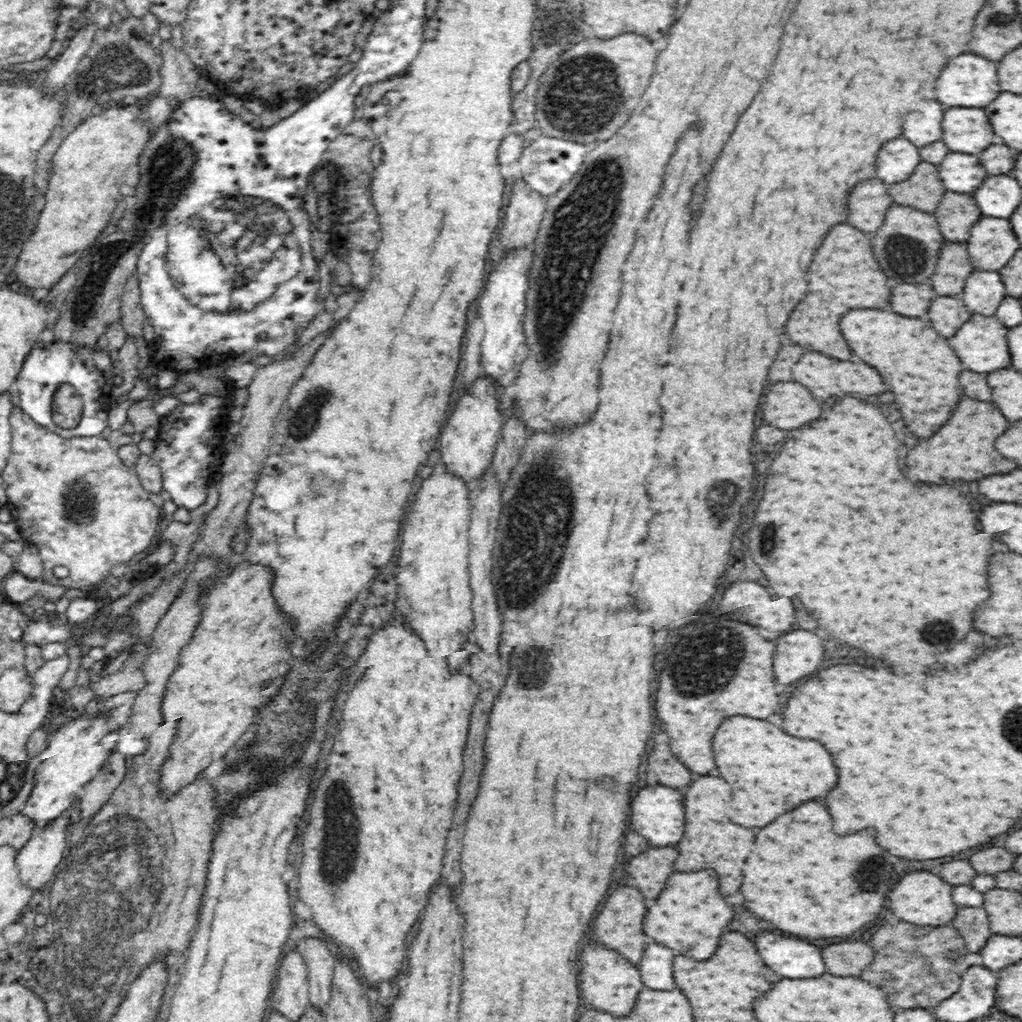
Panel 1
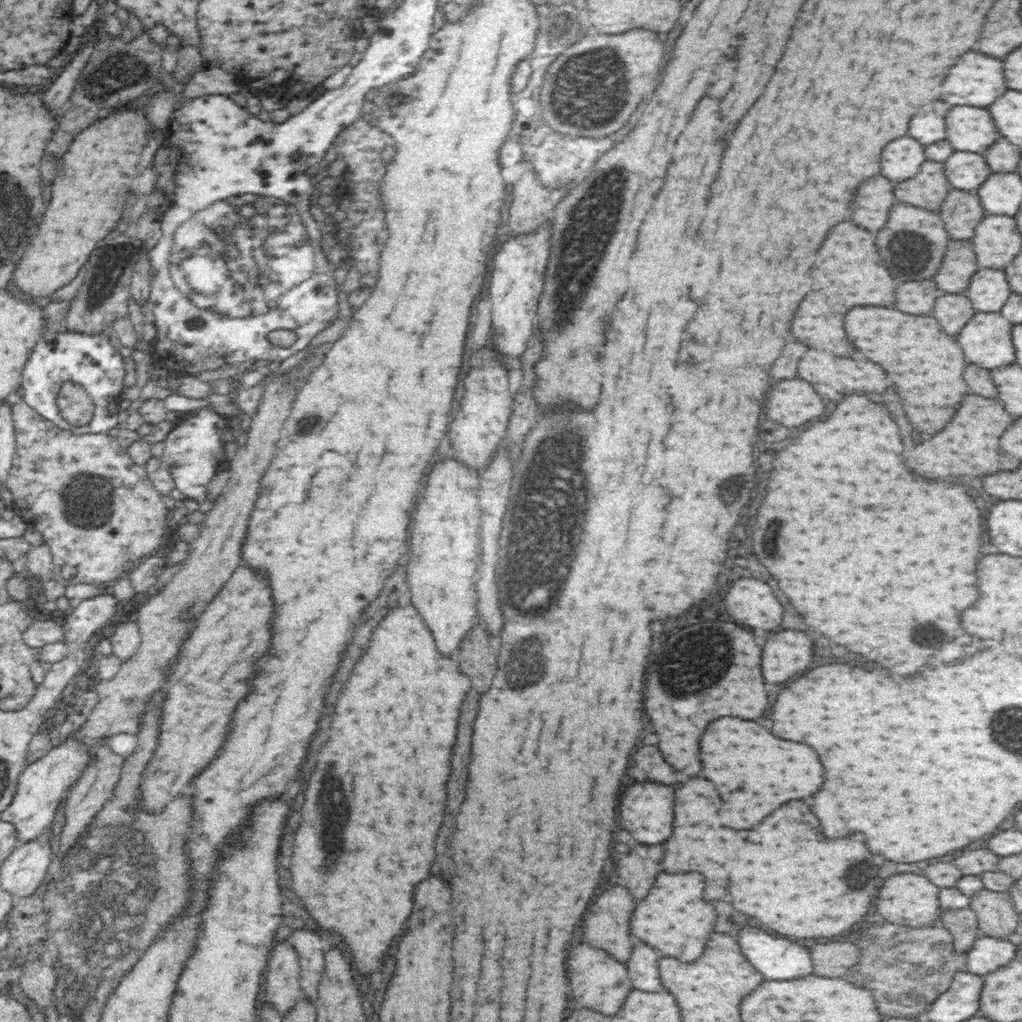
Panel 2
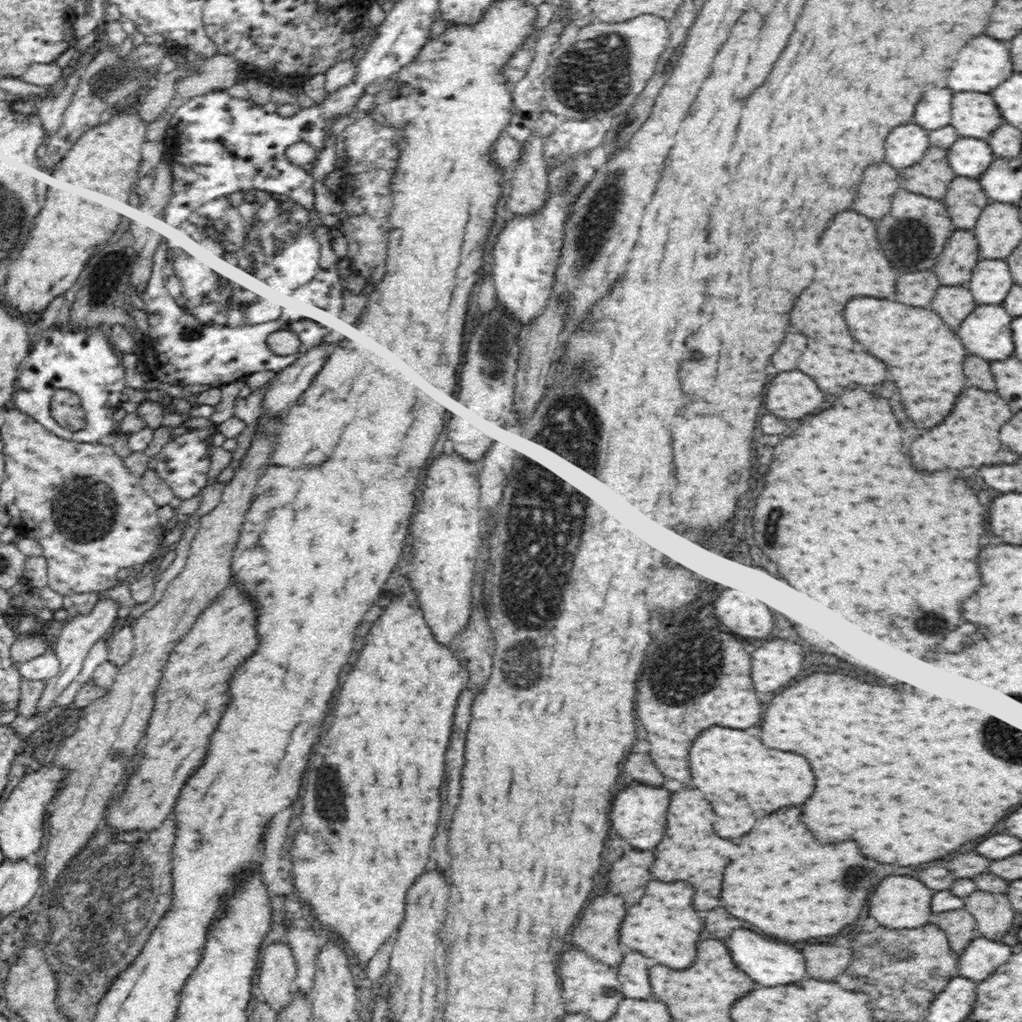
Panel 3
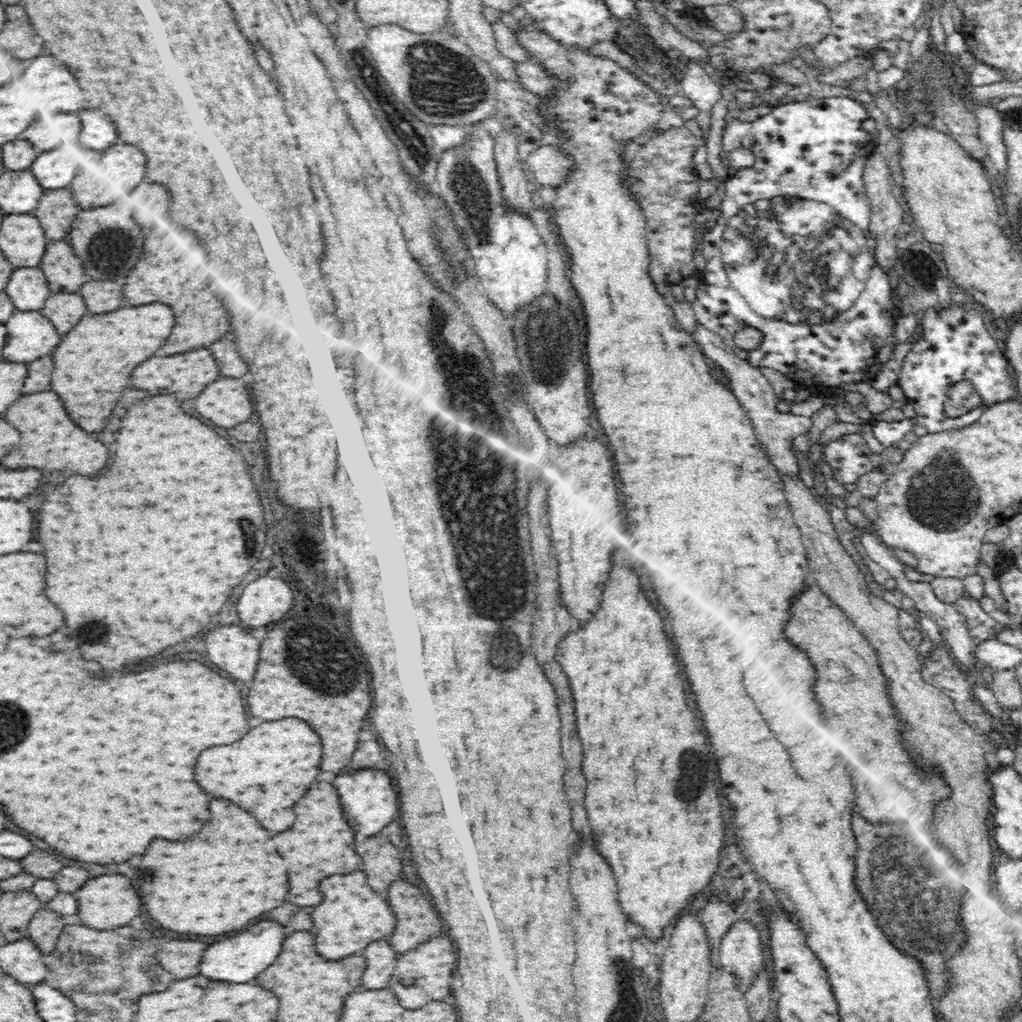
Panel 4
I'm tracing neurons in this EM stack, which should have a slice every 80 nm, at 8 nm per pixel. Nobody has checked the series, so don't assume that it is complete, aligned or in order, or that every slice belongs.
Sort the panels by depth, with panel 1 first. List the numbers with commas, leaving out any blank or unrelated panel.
1, 2, 3, 4

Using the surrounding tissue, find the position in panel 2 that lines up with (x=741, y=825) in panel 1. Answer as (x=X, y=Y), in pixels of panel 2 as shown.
(x=733, y=827)

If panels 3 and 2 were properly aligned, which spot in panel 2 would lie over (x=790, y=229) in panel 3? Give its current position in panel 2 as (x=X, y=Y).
(x=784, y=239)

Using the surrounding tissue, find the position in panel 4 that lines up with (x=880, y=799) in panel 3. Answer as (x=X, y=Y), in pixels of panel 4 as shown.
(x=124, y=794)

